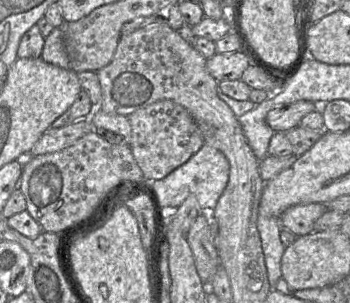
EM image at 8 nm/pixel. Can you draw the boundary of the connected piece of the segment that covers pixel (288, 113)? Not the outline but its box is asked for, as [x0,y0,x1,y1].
[266,100,315,132]

